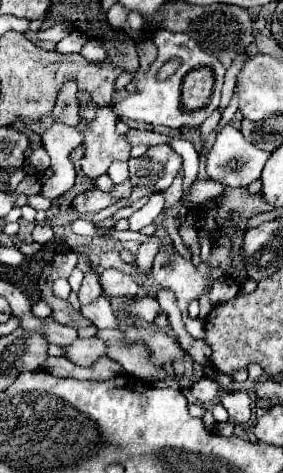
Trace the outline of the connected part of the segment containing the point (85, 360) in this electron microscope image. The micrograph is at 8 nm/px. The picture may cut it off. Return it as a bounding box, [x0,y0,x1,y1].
[64,339,108,367]

